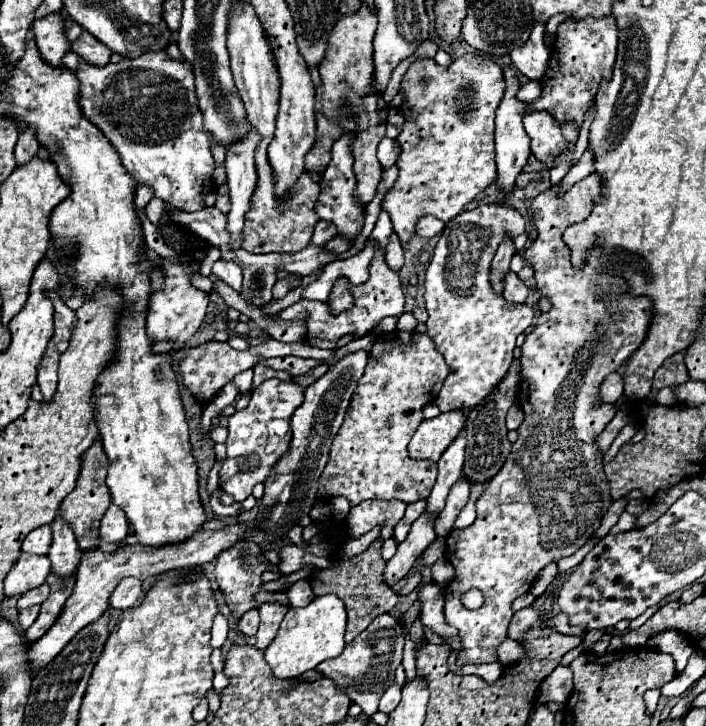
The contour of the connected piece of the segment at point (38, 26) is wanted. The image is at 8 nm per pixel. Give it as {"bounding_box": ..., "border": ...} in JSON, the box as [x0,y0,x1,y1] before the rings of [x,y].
{"bounding_box":[34,14,70,66],"border":[[[50,14],[34,22],[34,40],[42,60],[50,66],[60,66],[62,56],[70,50],[70,44],[64,34],[64,16]]]}

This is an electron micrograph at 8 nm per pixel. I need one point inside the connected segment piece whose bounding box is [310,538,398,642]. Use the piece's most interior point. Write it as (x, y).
(358, 582)

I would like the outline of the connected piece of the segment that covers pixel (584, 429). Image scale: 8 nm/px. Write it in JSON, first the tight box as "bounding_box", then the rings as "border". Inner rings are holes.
{"bounding_box":[444,174,652,664],"border":[[[598,174],[586,176],[562,196],[558,194],[558,188],[560,186],[552,186],[532,200],[538,238],[524,252],[526,262],[536,270],[534,280],[540,294],[548,296],[552,302],[552,310],[538,318],[536,328],[522,344],[518,402],[524,410],[524,422],[518,428],[518,440],[512,444],[512,452],[506,458],[502,470],[486,484],[484,492],[476,500],[476,522],[464,530],[452,530],[446,538],[446,558],[452,562],[456,574],[454,580],[444,588],[444,616],[446,624],[460,630],[458,636],[462,638],[464,650],[458,656],[458,664],[484,664],[496,660],[496,648],[506,640],[506,630],[514,614],[510,604],[518,596],[530,592],[532,582],[544,566],[558,562],[564,556],[572,556],[578,548],[582,548],[598,528],[604,510],[608,510],[612,504],[610,488],[604,484],[604,452],[596,446],[596,438],[614,418],[616,408],[612,404],[598,402],[598,390],[604,378],[616,372],[642,344],[652,318],[650,300],[632,296],[626,290],[626,280],[618,276],[624,264],[644,264],[642,260],[632,256],[620,264],[614,264],[616,256],[606,256],[596,248],[590,252],[582,270],[574,270],[570,264],[570,248],[562,242],[562,232],[568,226],[582,222],[584,216],[592,212],[594,202],[600,198]],[[470,588],[484,592],[484,604],[478,610],[468,610],[460,602],[462,594]]]}

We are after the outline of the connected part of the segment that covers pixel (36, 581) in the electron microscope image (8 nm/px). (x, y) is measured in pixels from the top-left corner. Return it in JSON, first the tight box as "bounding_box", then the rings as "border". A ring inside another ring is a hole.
{"bounding_box":[4,552,50,596],"border":[[[22,552],[4,580],[4,594],[22,596],[24,592],[46,582],[48,574],[50,574],[48,556],[34,556],[34,554]]]}

